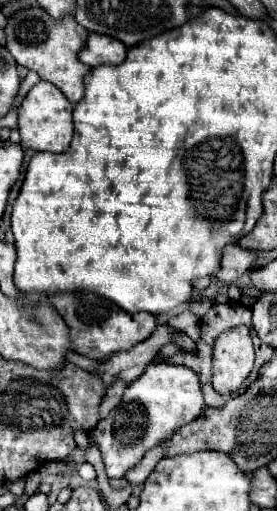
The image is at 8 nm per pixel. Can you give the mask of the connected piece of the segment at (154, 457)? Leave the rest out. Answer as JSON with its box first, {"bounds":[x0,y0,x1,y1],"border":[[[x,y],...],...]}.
{"bounds":[125,446,165,486],"border":[[[162,446],[148,450],[141,462],[135,468],[127,472],[125,478],[127,478],[132,486],[142,485],[155,468],[156,464],[163,458],[164,454],[165,452]]]}

